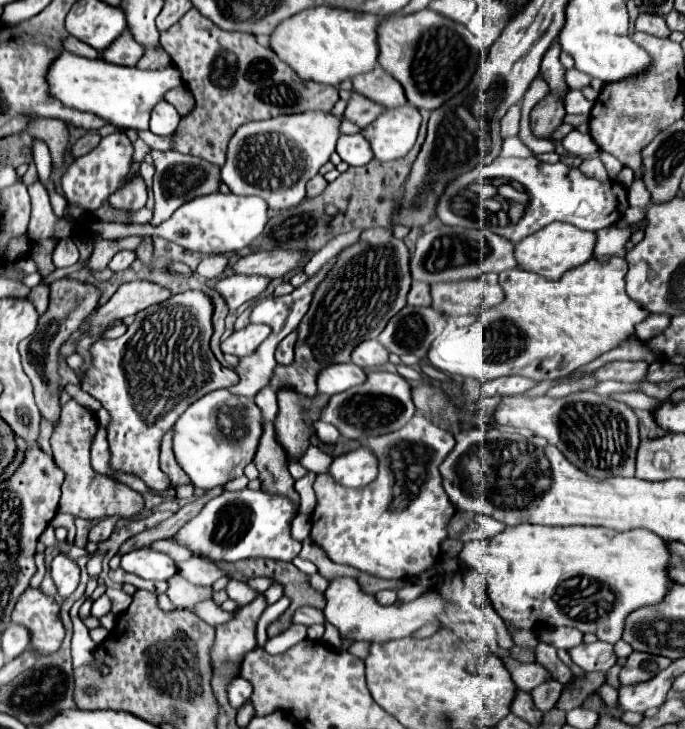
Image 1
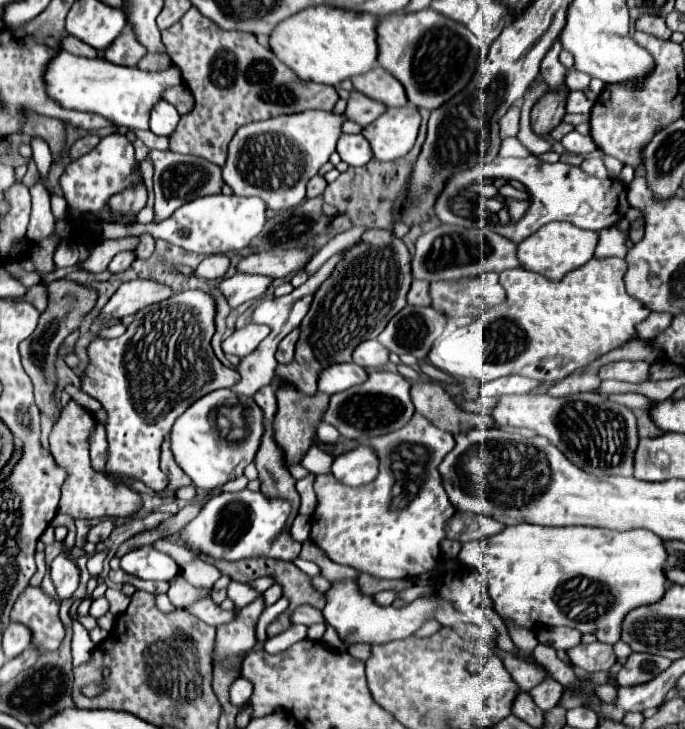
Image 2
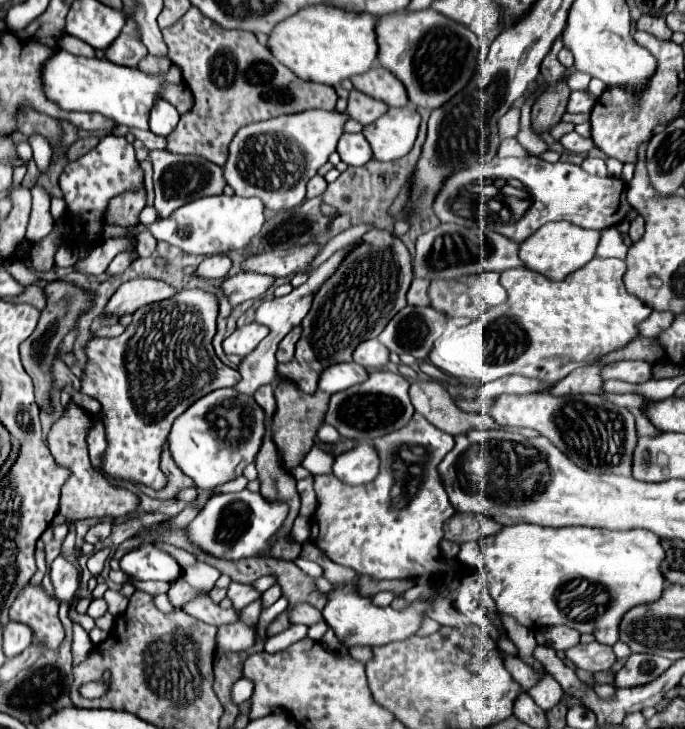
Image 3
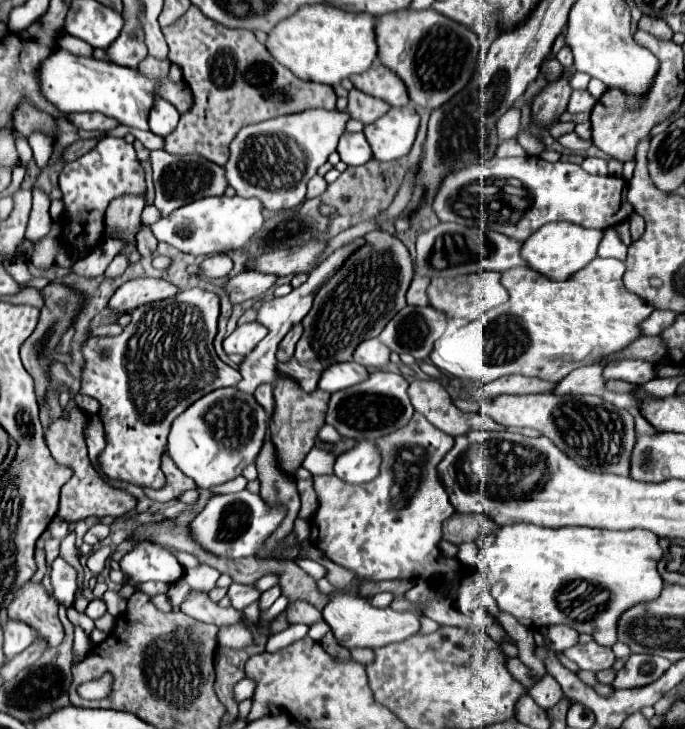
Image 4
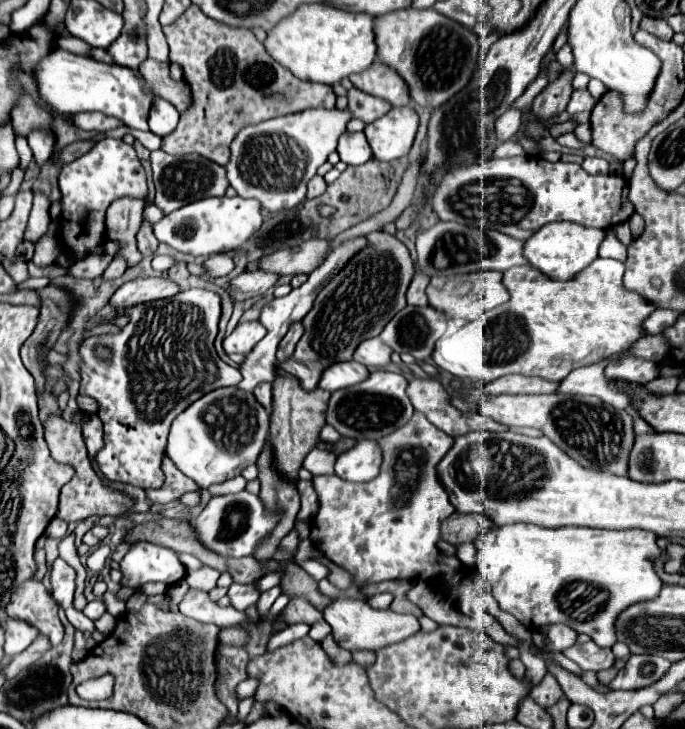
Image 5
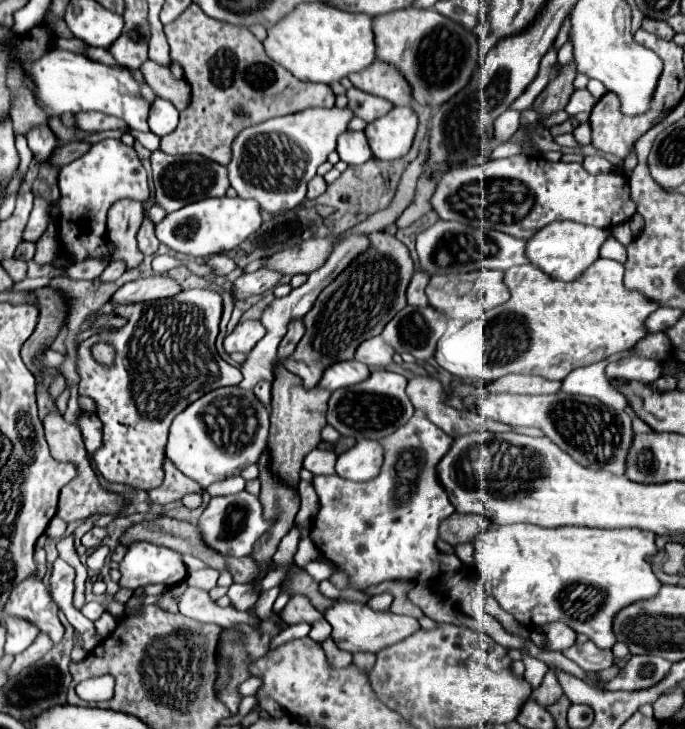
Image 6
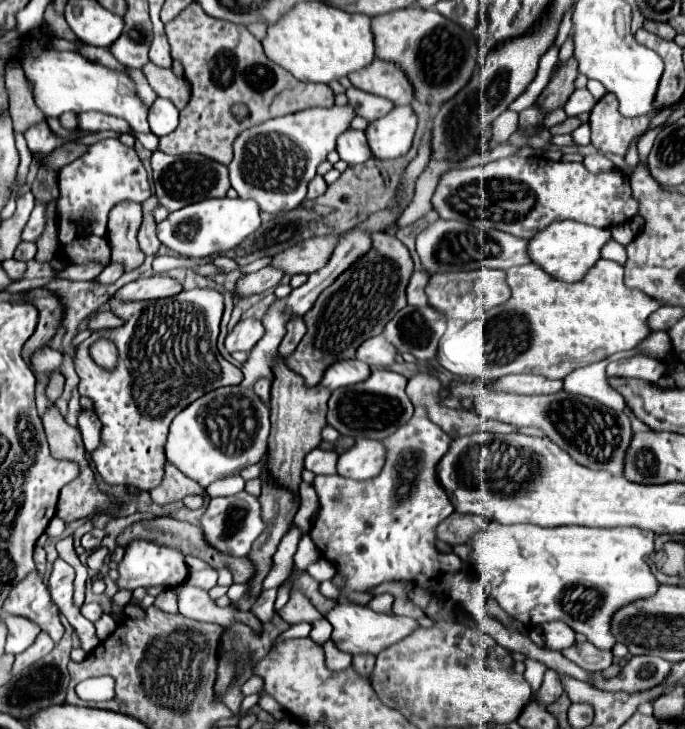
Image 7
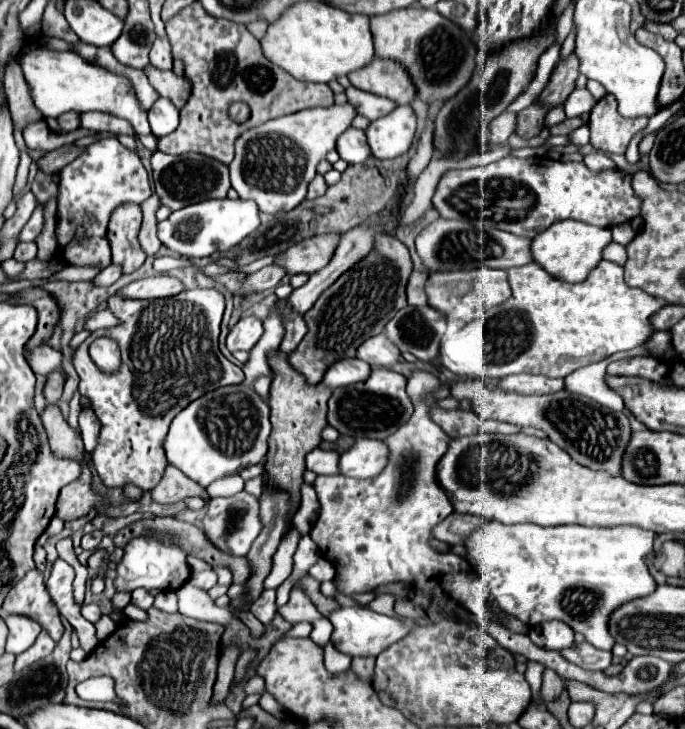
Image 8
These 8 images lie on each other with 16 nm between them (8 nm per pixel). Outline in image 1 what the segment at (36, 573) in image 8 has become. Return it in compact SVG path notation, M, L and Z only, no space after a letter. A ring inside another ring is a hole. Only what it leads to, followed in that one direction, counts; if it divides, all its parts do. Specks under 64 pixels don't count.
M26 588L12 610L12 622L22 624L32 634L32 648L38 654L56 652L64 639L62 622L58 619L60 605L47 598L40 588Z

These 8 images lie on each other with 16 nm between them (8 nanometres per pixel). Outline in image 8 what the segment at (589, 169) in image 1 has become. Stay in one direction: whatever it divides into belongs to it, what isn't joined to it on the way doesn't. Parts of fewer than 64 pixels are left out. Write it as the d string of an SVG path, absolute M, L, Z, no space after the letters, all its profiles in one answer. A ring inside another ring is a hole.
M592 152L592 154L586 154L586 156L584 156L584 164L586 164L590 170L594 170L594 172L608 170L608 168L614 168L614 166L616 166L604 152Z

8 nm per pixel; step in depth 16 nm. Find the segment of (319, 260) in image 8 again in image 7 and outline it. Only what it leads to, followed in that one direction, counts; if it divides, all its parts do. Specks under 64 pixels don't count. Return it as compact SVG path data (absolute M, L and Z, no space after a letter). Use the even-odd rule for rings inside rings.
M314 236L274 256L272 266L284 268L286 274L312 274L320 270L332 256L338 236Z

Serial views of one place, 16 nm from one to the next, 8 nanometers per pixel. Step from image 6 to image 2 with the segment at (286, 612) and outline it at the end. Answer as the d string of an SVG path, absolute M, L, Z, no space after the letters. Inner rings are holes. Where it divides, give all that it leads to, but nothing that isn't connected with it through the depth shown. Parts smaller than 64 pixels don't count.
M302 604L298 606L292 616L290 616L292 624L304 624L304 626L312 626L312 624L318 624L318 622L324 622L324 616L320 610L316 610L314 606L308 606L308 604Z

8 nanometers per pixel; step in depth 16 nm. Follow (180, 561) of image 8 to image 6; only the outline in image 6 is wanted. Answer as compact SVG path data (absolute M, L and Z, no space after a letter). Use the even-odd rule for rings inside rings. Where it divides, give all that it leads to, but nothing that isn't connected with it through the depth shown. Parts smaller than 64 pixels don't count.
M144 540L132 542L128 546L118 570L118 584L128 590L148 584L164 584L172 588L186 578L186 564L182 562L180 552Z

